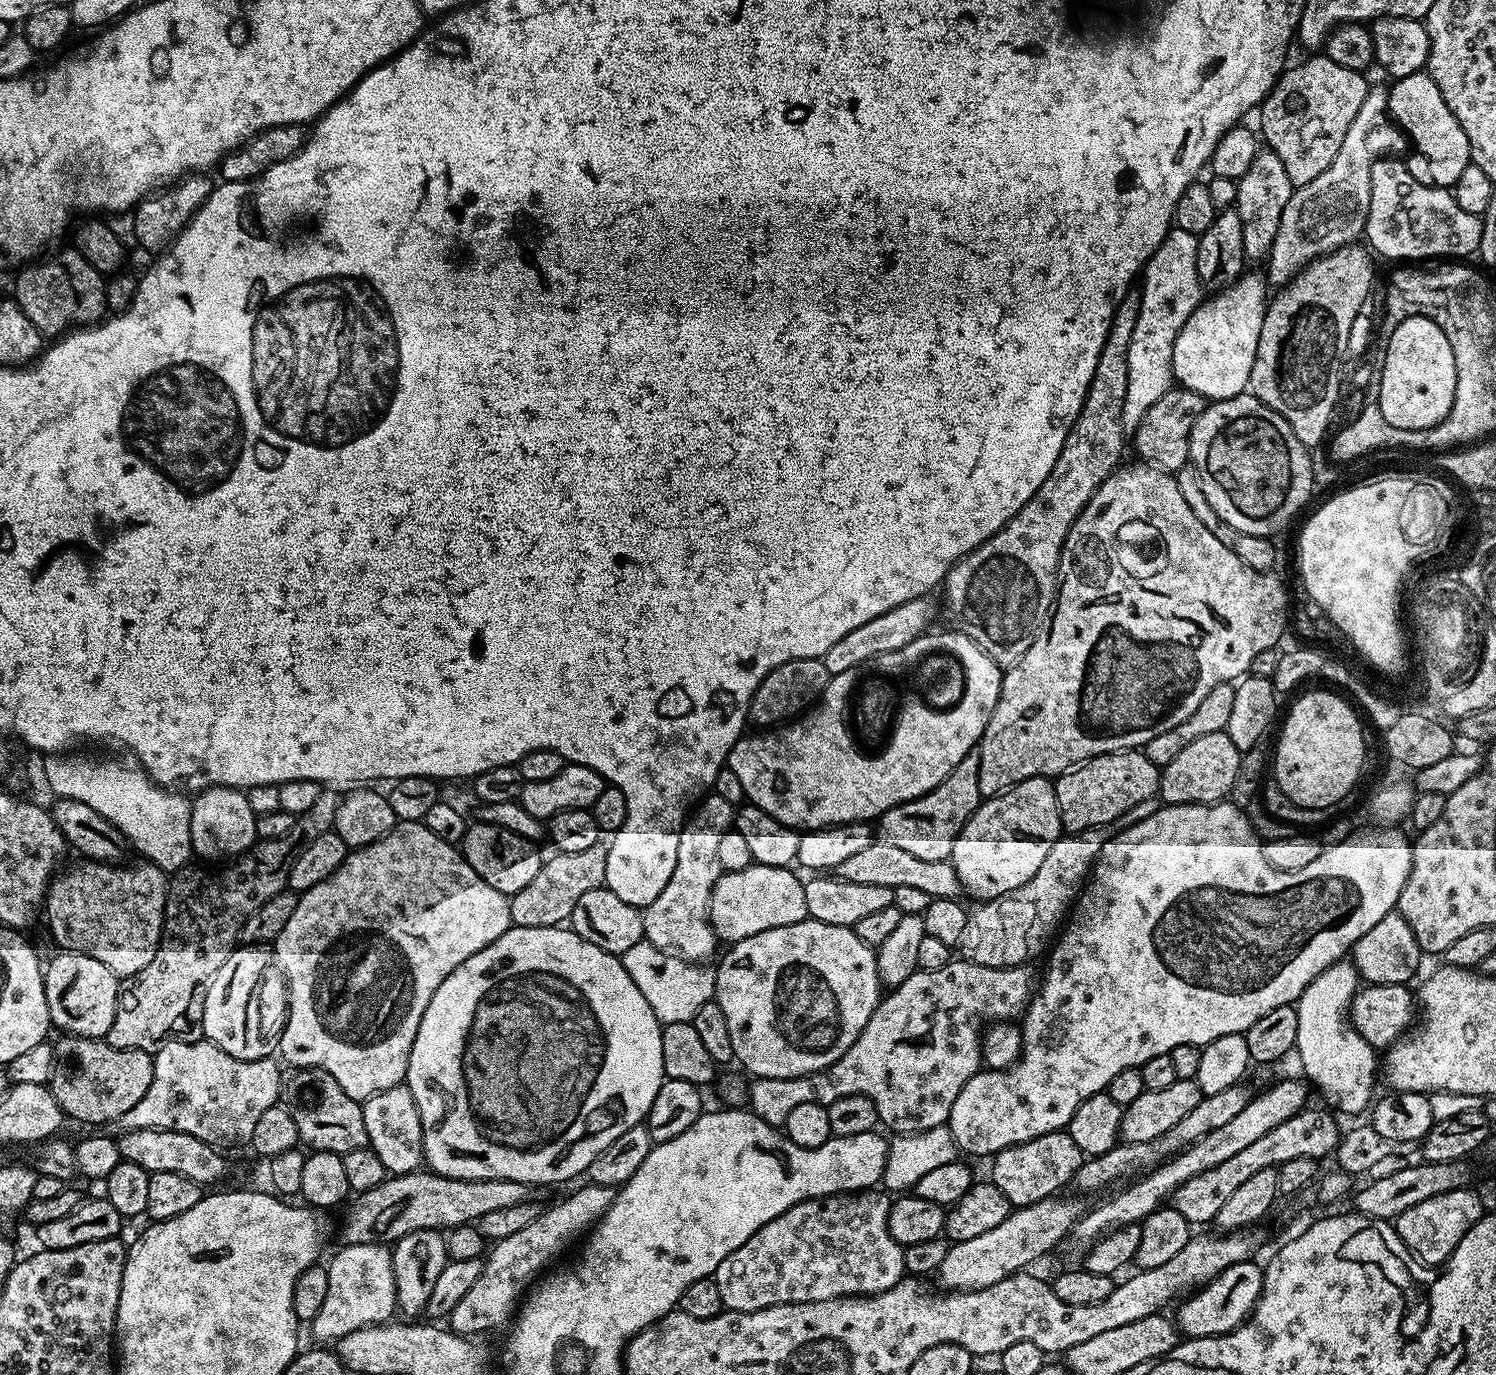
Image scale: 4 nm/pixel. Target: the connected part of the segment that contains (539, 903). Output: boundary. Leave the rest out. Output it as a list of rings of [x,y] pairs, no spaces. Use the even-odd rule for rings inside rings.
[[[602,838],[579,854],[556,852],[545,859],[540,867],[532,872],[530,882],[520,884],[516,893],[511,893],[510,914],[517,928],[555,928],[571,921],[578,898],[589,890],[605,887],[606,858],[612,845],[611,839]]]

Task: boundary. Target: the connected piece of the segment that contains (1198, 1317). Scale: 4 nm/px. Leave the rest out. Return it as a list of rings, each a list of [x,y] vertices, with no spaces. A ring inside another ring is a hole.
[[[1249,1258],[1222,1270],[1183,1301],[1185,1304],[1174,1315],[1174,1323],[1181,1337],[1197,1340],[1207,1336],[1221,1336],[1234,1331],[1251,1316],[1264,1285],[1264,1268],[1254,1261],[1255,1259]]]

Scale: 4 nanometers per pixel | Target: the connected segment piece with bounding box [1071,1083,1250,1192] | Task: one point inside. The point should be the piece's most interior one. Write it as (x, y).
(1097, 1172)

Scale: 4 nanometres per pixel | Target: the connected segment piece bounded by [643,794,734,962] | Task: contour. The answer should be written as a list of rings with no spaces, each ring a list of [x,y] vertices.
[[[715,794],[705,795],[684,821],[678,838],[678,862],[674,862],[674,874],[670,874],[666,890],[662,890],[662,894],[643,909],[644,939],[655,948],[675,952],[689,962],[708,962],[704,960],[717,955],[718,941],[712,925],[708,923],[708,899],[714,882],[722,874],[718,862],[718,841],[733,824],[734,805]]]

